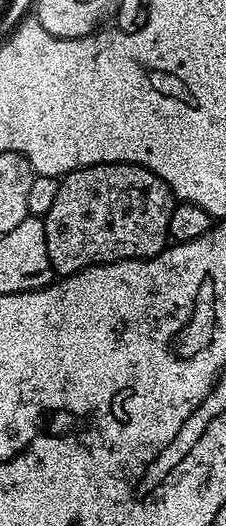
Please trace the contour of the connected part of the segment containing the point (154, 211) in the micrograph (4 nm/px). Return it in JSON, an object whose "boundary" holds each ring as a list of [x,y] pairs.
{"boundary":[[[94,165],[66,173],[60,180],[53,207],[49,207],[43,218],[45,247],[49,247],[52,270],[66,275],[94,265],[155,257],[169,244],[169,215],[173,215],[176,203],[171,188],[156,173],[140,165]]]}

